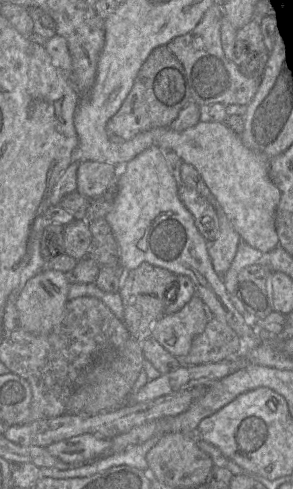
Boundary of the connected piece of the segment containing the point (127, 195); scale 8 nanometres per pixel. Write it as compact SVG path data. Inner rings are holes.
M151 146L122 166L117 177L115 199L105 218L119 246L120 265L126 271L149 263L176 275L188 276L211 317L232 328L244 348L253 348L262 342L232 304L222 278L215 272L208 242L180 199L179 185L168 169L163 150Z

